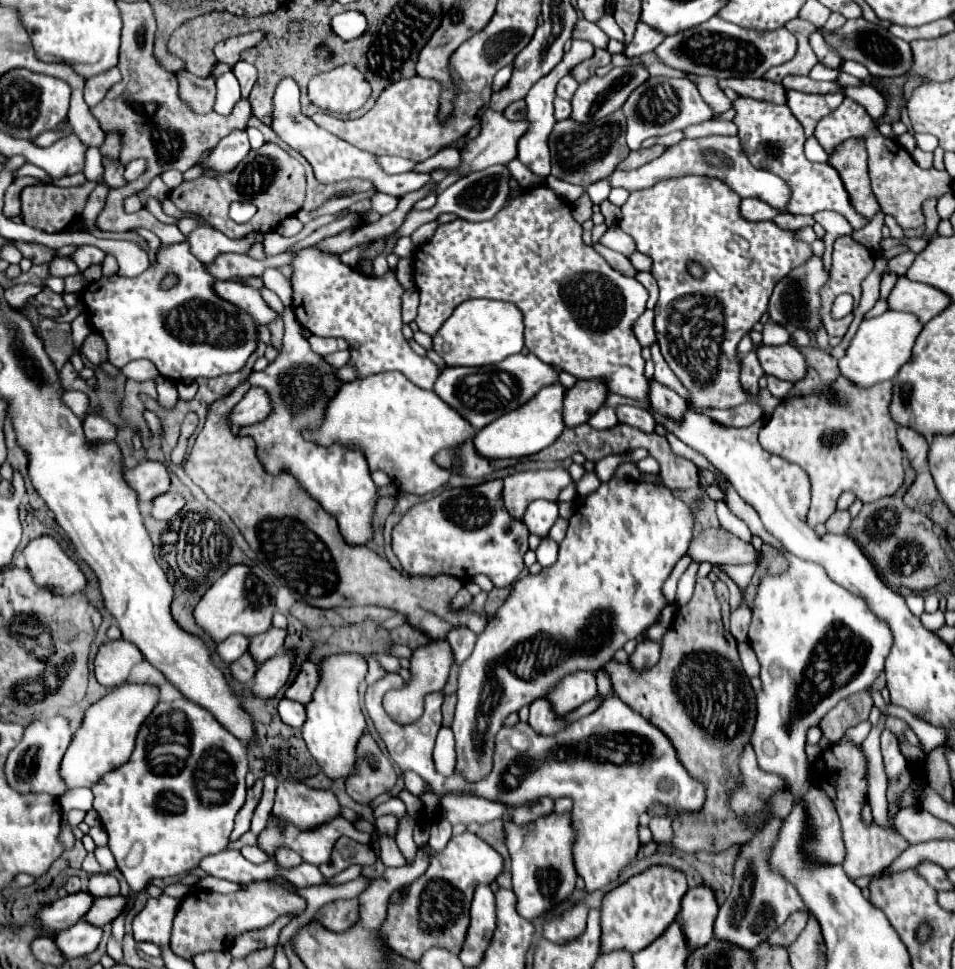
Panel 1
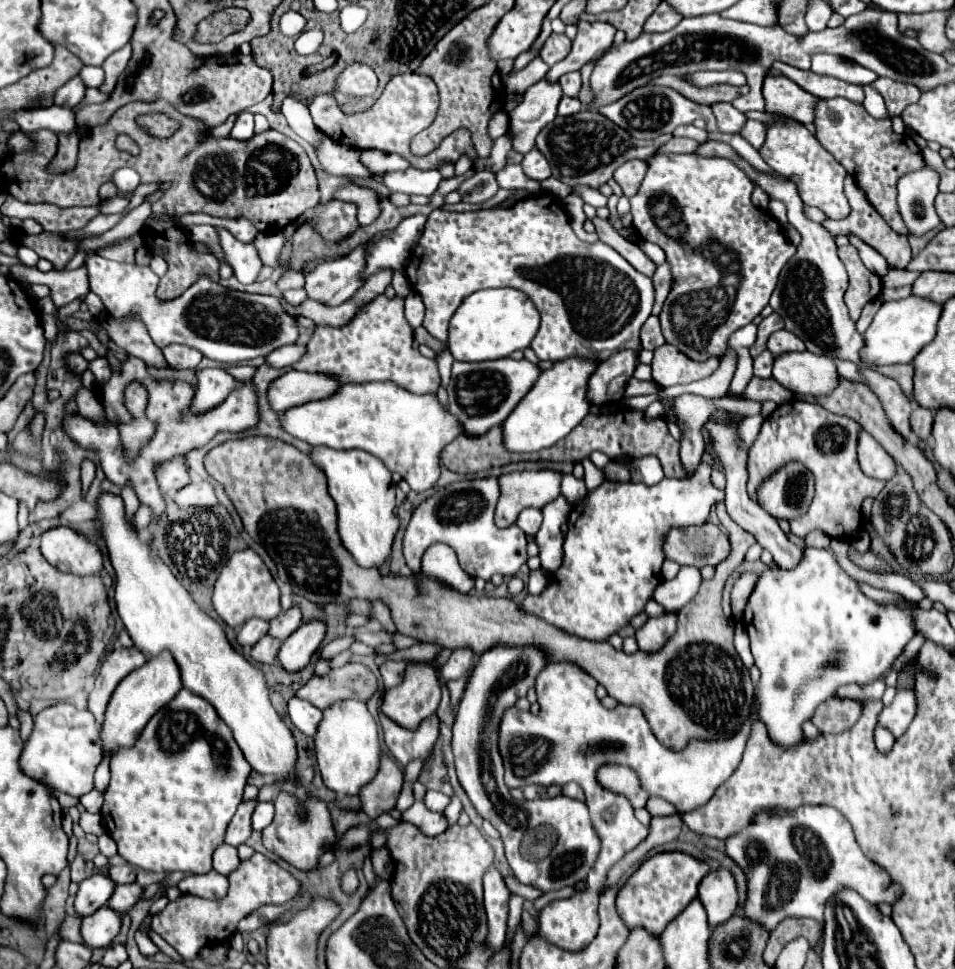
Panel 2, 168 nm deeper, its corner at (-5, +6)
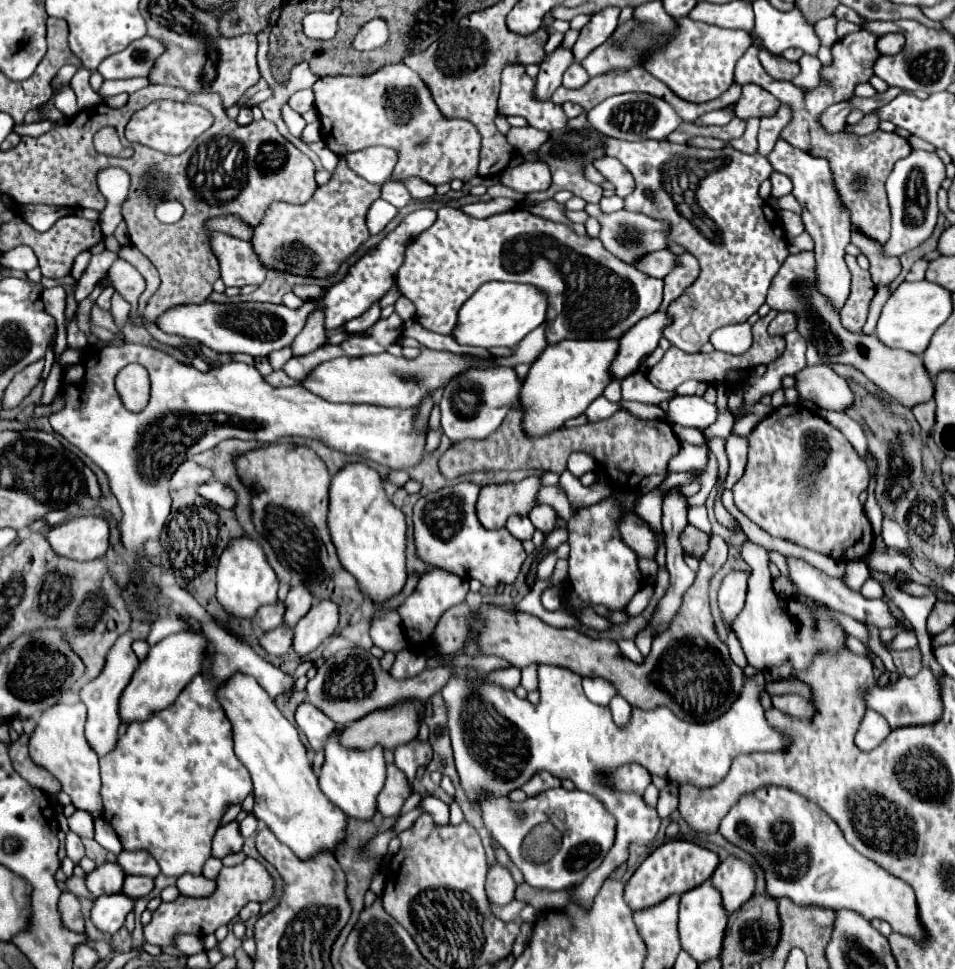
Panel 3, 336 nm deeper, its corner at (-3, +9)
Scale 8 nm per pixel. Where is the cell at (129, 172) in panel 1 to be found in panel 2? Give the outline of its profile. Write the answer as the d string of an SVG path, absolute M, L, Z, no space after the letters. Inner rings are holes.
M120 168L110 176L110 182L116 186L116 192L120 196L126 196L128 192L134 192L138 188L140 176L132 168Z

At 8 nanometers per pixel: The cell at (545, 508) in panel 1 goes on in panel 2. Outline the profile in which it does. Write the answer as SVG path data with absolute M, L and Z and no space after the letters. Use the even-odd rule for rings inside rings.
M526 508L526 510L522 510L520 514L518 514L518 518L516 518L516 526L524 532L524 534L528 534L528 536L534 536L536 532L538 532L538 528L540 528L540 522L542 520L542 514L540 514L540 510L534 510L534 508Z

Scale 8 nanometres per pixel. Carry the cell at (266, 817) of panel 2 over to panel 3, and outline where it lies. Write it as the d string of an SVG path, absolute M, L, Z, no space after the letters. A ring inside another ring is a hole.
M246 815L246 817L240 821L240 833L242 833L242 837L250 837L252 833L256 833L256 829L258 829L256 817Z

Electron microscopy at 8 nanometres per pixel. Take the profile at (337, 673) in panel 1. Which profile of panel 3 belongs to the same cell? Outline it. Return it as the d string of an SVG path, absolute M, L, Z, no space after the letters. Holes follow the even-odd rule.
M336 729L336 733L332 733L332 737L326 739L326 759L318 775L320 789L348 817L370 819L376 813L376 795L384 787L386 779L384 749L380 749L380 745L374 745L372 749L344 749L344 745L340 745L340 733L342 729Z

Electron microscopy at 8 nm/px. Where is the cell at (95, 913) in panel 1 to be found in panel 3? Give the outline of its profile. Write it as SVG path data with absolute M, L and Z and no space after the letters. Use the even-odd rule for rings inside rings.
M128 875L124 879L124 885L122 885L122 893L132 897L132 899L138 899L138 897L146 897L154 887L154 879L152 877L138 877L138 875Z

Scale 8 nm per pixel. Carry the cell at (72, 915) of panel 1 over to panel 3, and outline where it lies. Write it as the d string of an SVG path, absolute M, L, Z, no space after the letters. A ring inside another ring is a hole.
M102 863L92 873L86 875L86 887L94 899L102 895L120 893L122 881L124 881L124 873L116 863Z

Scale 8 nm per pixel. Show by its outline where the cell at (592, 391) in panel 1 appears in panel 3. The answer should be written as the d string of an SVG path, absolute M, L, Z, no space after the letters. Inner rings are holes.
M652 313L650 317L644 317L644 321L638 321L624 337L620 339L618 355L614 357L610 365L610 375L616 381L622 381L630 373L634 373L640 363L658 347L658 339L662 337L662 329L668 325L666 313Z

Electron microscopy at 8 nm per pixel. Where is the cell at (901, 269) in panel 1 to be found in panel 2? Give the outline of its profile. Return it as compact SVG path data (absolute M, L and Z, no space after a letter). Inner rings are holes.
M846 176L846 196L848 196L850 206L852 206L850 216L844 218L844 220L824 220L824 222L820 222L820 224L830 232L832 238L836 238L836 236L850 236L850 234L858 236L858 238L864 240L868 246L872 246L876 252L880 252L880 254L886 258L886 262L888 262L890 268L894 268L894 270L906 268L906 264L908 264L910 258L912 258L908 238L896 234L896 232L878 216L878 212L874 212L874 208L870 208L870 204L866 204L866 196L862 196L862 190L858 188L858 184L854 184L854 182L850 180L850 176Z

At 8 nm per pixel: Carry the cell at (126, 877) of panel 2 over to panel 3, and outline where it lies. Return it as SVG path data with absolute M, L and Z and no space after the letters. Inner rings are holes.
M122 851L116 863L124 869L124 875L156 877L160 873L158 863L146 851Z

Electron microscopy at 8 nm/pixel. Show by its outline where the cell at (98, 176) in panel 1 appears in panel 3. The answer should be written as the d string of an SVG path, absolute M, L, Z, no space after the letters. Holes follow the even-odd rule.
M64 87L58 95L54 96L54 104L60 113L64 113L66 117L74 117L78 113L78 105L76 105L76 95L72 93L70 87Z

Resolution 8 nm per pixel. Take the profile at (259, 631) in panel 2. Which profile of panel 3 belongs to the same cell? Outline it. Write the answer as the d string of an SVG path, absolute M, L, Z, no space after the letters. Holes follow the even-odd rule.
M278 601L276 605L264 605L258 609L252 625L260 627L262 631L270 631L282 625L282 615L284 615L284 603Z

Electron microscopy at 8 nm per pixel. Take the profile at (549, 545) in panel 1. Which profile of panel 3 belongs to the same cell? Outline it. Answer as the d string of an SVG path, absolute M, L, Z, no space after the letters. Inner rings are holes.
M536 505L528 513L528 517L534 523L534 527L540 529L544 535L548 535L556 527L556 511L550 505Z

